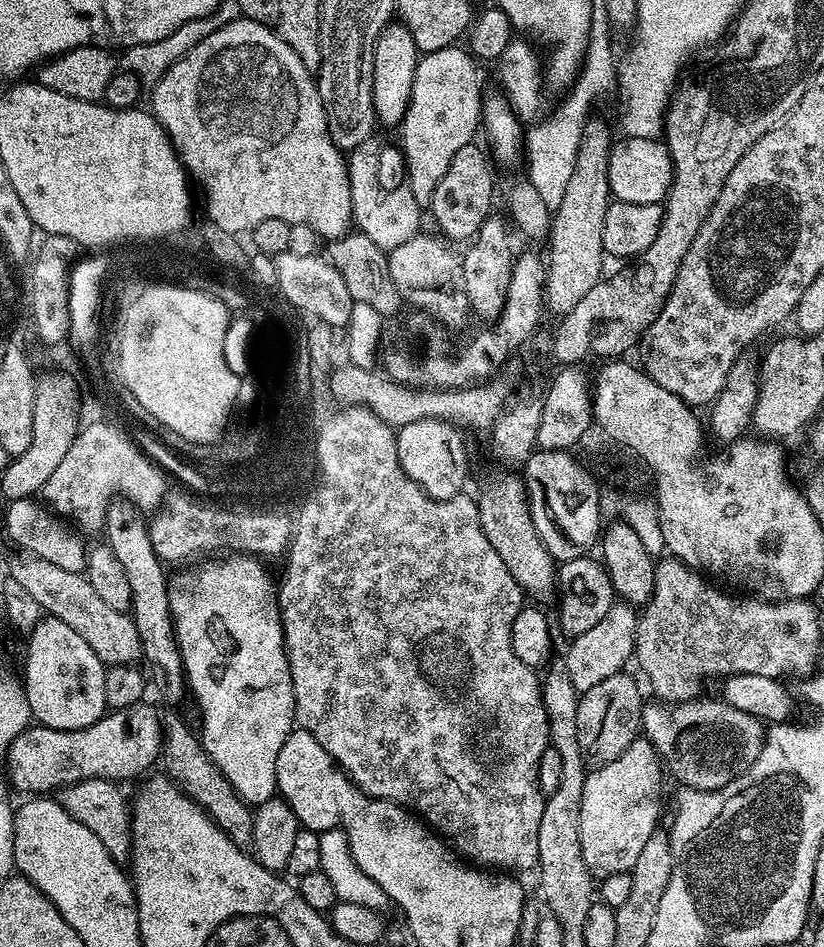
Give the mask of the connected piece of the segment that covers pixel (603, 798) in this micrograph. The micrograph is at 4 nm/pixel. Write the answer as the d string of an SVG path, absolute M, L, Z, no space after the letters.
M634 742L626 746L626 750L618 754L616 760L611 760L607 766L593 767L590 774L585 775L580 833L582 858L586 858L586 866L592 873L631 872L632 864L638 862L640 848L646 846L649 835L657 831L656 784L662 783L663 780L666 780L665 769L658 766L654 746L647 742Z

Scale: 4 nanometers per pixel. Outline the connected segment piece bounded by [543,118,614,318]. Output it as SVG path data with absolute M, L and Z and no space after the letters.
M596 118L587 120L584 126L584 133L581 136L581 144L577 150L577 161L574 162L574 170L570 175L570 182L566 183L565 194L562 195L562 202L551 213L551 228L546 237L548 244L548 256L546 255L546 275L544 278L544 305L561 318L574 309L574 306L581 302L582 298L593 289L596 283L602 279L600 271L604 268L606 253L602 242L602 226L606 222L606 210L610 203L608 191L608 155L614 143L614 135Z

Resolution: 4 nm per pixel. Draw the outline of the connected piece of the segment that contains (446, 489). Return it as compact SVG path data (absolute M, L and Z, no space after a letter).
M436 419L410 422L410 426L404 426L396 432L396 454L402 470L430 498L445 500L465 491L468 456L464 453L462 437L456 428Z

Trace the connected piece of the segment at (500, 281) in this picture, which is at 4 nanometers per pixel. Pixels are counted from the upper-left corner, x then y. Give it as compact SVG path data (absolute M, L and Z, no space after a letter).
M490 214L486 222L472 237L468 248L462 252L460 265L462 266L462 282L466 290L469 309L473 313L481 312L489 322L495 321L500 315L501 308L506 302L506 294L510 290L510 274L512 273L512 240L508 237L510 224L503 216Z

